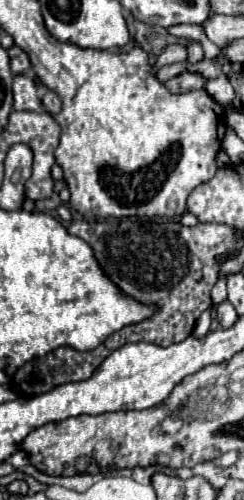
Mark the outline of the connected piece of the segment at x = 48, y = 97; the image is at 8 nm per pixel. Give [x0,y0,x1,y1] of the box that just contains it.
[43,90,61,116]

